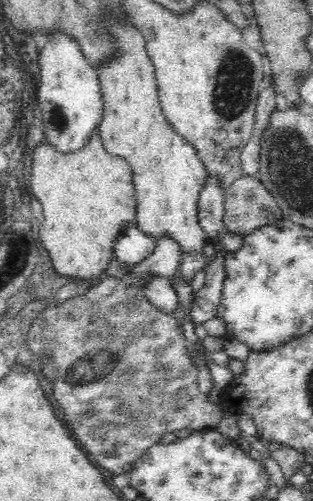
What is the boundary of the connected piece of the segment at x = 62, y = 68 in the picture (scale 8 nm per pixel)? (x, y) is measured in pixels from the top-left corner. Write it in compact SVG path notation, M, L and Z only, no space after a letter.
M54 35L46 37L45 46L39 51L39 66L41 77L37 88L38 108L42 112L44 139L52 145L52 148L62 154L74 154L89 146L90 140L100 125L104 115L103 93L96 68L86 60L78 42L74 43L68 35Z

